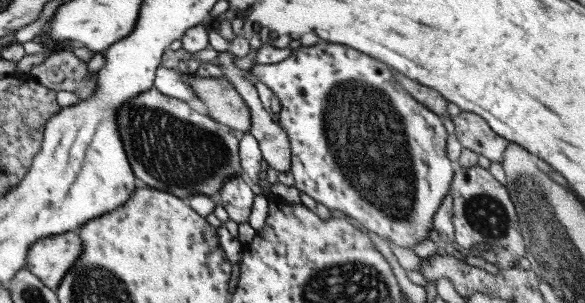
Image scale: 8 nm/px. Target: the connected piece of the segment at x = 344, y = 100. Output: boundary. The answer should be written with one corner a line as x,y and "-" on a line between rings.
318,43
314,47
300,47
296,51
292,51
290,57
286,57
280,63
274,65
254,65
250,69
258,81
262,81
266,87
272,89
272,93
280,99
280,113
278,113
278,125
280,129
286,131
288,135
288,143
290,143
290,153
292,153
292,167
290,167
290,175
294,177
294,187
306,195
310,195
312,199
316,199
318,203
326,205
328,211
334,211
336,215
348,215
352,219
356,219
368,233
374,231
380,237
390,239
392,243
400,245
400,247
414,247
414,243
426,239
428,229
432,227
432,219
434,213
438,211
442,199
446,197
452,177
454,177
454,165
448,161
446,157
446,131
442,125
442,119
436,117
434,113
430,113
424,105
420,105
416,99
412,99
400,85
398,81
394,81
392,71
388,65
380,63
378,59
364,55
352,47
344,47
344,45
336,45
336,43

